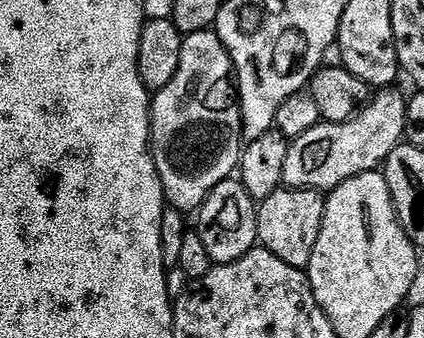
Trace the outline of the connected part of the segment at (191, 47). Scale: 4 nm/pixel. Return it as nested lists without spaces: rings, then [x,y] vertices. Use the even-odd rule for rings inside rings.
[[[212,33],[186,35],[176,75],[152,97],[151,146],[155,167],[162,182],[166,203],[183,214],[199,209],[220,182],[230,179],[238,169],[242,155],[242,111],[237,97],[238,83],[234,81],[234,66],[231,57],[222,52],[220,47],[213,48],[213,44],[215,38]]]

